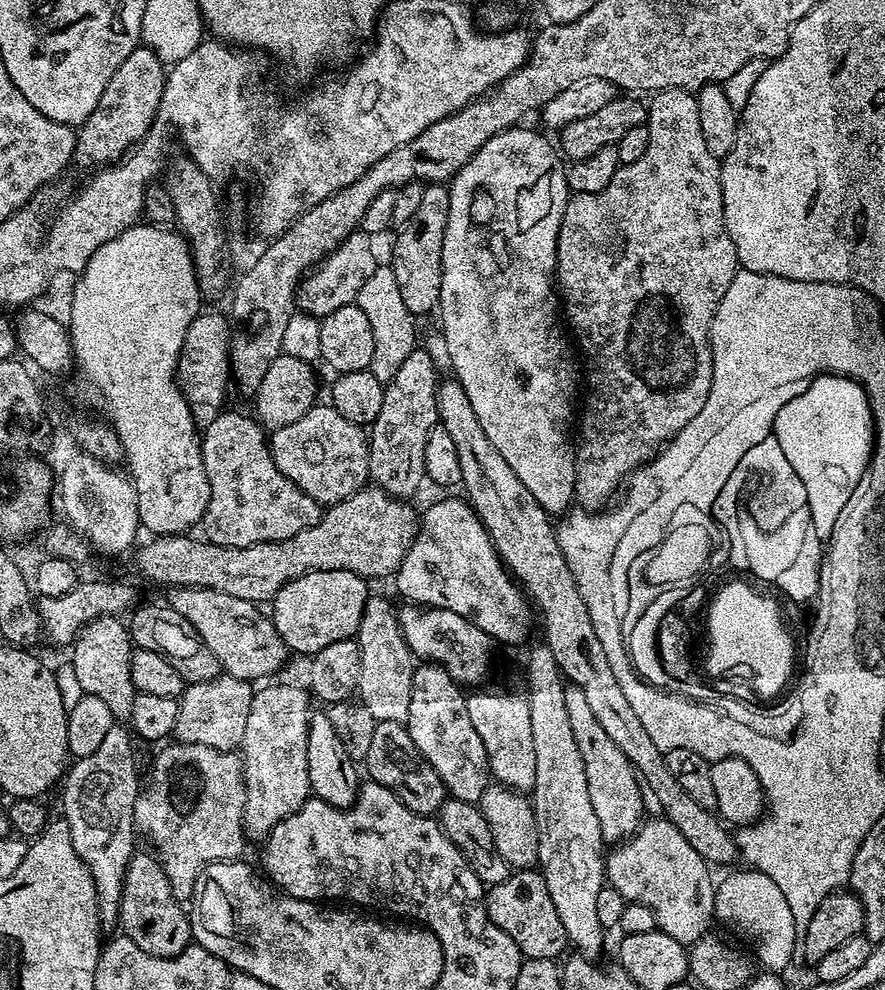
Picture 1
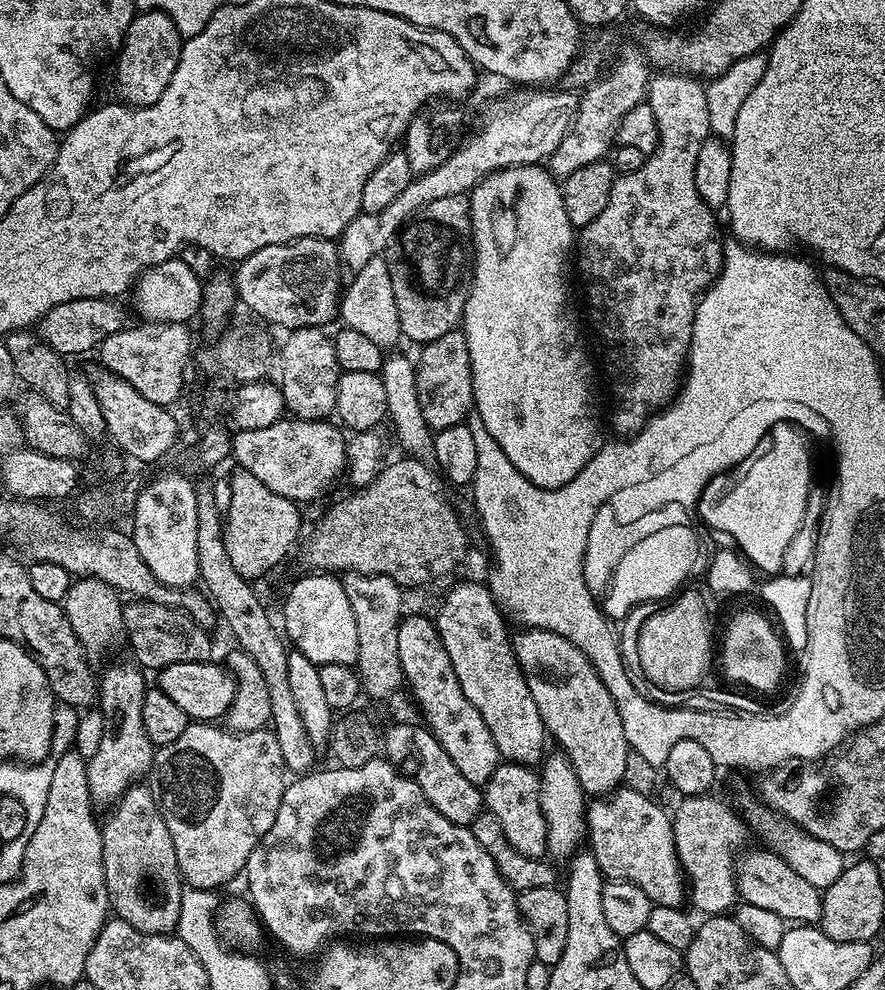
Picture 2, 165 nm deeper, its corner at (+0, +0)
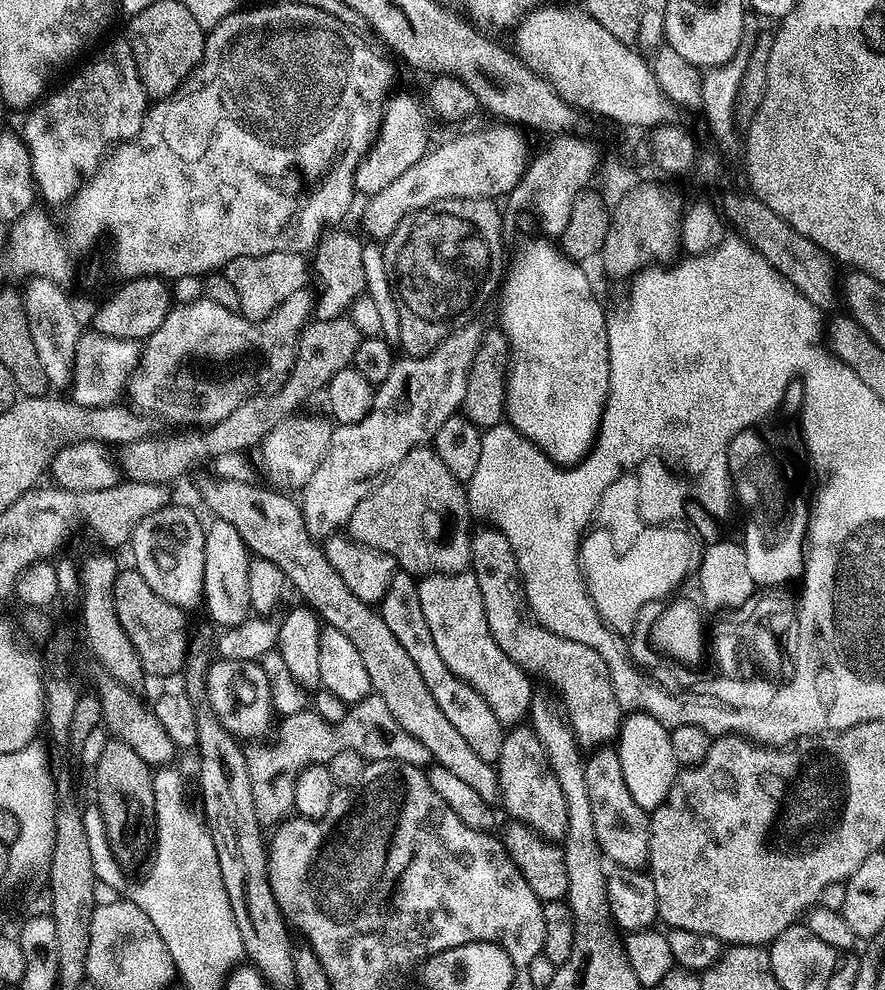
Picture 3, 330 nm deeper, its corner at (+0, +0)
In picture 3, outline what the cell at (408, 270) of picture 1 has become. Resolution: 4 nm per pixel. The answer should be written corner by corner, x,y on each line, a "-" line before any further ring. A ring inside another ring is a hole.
492,198
436,200
430,206
414,210
402,218
394,234
383,241
384,265
398,310
399,347
405,348
404,352
409,357
425,356
434,350
461,323
460,316
471,310
472,303
479,296
488,296
492,291
497,291
506,268
506,256
504,260
504,224
500,221
496,204
497,201

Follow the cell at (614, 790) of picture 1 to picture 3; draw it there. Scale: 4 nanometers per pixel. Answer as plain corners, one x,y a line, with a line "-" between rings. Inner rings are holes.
484,526
481,532
473,531
470,550
470,571
478,582
478,590
482,590
486,626
490,626
494,642
502,646
502,654
506,654
506,658
514,661
523,672
533,677
541,676
553,684
551,687
564,705
568,724
574,730
581,749
595,750
615,741
620,734
622,709
618,698
614,698
606,656
598,649
584,644
583,639
571,640
559,636
534,622
526,611
524,583
514,558
514,550
510,550
510,542
506,542
506,534
497,528

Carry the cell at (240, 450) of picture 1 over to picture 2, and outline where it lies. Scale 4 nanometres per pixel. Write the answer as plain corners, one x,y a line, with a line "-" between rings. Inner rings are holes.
243,470
231,473
231,501
226,511
226,531
224,545
234,570
242,574
244,580
259,582
271,568
276,568
284,560
284,555
292,548
292,543
300,536
300,512
297,501
274,494
254,478
254,474

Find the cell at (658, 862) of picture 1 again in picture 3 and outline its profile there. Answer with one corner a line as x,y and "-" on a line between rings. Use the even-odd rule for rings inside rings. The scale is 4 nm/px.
601,746
585,759
586,786
590,793
590,812
594,814
594,832
598,834
598,846
613,865
621,868
643,869
648,862
649,813
626,790
626,778
622,778
622,762
619,751
612,746

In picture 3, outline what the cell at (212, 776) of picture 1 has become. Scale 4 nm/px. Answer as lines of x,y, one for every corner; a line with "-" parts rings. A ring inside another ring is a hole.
369,694
366,699
351,705
346,718
342,718
337,724
327,724
311,710
285,716
279,723
275,725
276,741
272,745
256,742
246,752
254,794
254,810
264,826
279,825
293,811
294,786
303,768
310,764
327,764
330,758
334,758
334,754
342,754
342,750
354,750
368,762
397,760
415,768
424,768
432,760
426,746
422,746
422,742
411,737
394,720
389,707
375,694

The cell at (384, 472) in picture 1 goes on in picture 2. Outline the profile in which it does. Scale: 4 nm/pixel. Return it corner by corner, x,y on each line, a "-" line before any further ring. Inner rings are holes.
453,330
442,334
442,338
434,338
434,342
423,345
419,352
420,360
417,359
416,362
416,392
420,394
420,406
424,415
424,421
433,430
465,423
473,403
472,363
470,362
470,350
467,346
467,339
463,331

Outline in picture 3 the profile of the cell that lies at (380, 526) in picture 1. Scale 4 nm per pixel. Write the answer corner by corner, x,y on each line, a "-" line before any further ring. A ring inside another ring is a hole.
421,446
410,450
402,458
402,462
395,464
392,471
362,498
362,502
358,502
354,514
350,514
346,532
359,544
390,554
403,571
423,578
427,575
463,572
471,565
470,542
474,528
472,523
474,520
468,511
468,493
465,485
455,480
450,470
446,470
442,458
438,458
431,446

